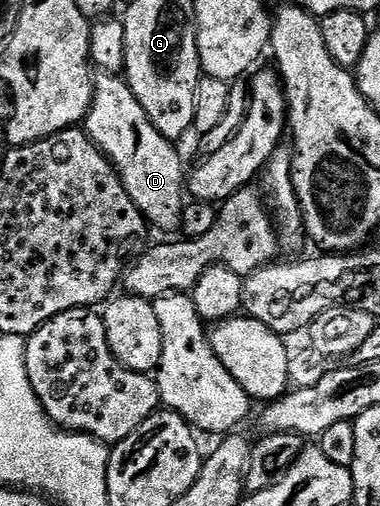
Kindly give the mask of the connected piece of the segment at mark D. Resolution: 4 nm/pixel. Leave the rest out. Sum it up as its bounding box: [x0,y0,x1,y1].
[84,73,188,231]

